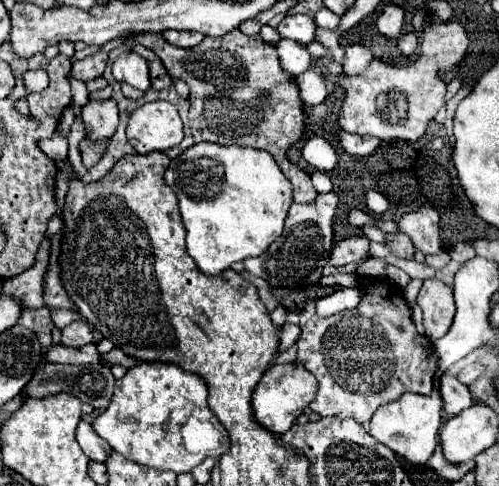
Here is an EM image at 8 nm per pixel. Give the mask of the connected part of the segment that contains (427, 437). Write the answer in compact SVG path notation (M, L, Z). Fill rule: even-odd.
M438 391L432 395L414 395L414 393L404 393L400 399L386 403L378 407L370 421L370 435L386 445L406 461L414 465L422 465L430 459L436 447L436 435L440 429L440 411L442 411L442 397Z

